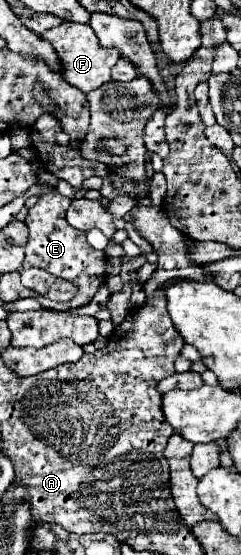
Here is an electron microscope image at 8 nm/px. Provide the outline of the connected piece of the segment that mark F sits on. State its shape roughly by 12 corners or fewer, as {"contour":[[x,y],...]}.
{"contour":[[64,21],[42,33],[64,81],[82,93],[110,81],[120,59],[90,25]]}

